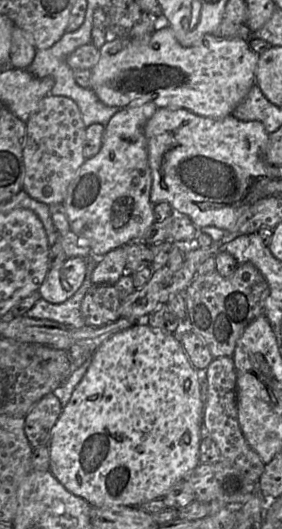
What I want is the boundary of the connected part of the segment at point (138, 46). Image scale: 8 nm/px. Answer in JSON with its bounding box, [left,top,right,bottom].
[91,26,259,118]

